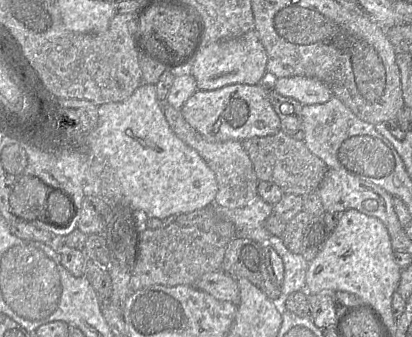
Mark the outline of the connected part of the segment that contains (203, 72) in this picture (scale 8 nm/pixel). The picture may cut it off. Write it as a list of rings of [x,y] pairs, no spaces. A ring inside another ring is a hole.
[[[255,30],[202,47],[184,74],[191,74],[198,90],[212,91],[232,84],[257,85],[267,74],[267,53]]]

